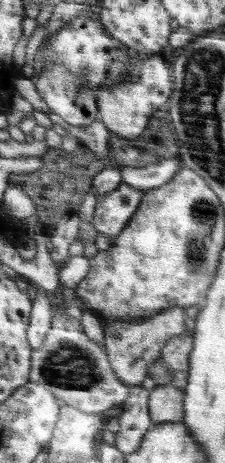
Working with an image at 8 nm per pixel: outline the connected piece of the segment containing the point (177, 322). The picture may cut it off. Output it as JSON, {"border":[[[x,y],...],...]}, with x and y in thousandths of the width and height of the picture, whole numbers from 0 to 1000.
{"border":[[[760,663],[649,687],[631,695],[498,695],[458,704],[462,741],[476,749],[489,788],[516,810],[582,842],[627,832],[653,812],[653,793],[716,771],[716,754],[782,724],[827,719],[822,665]]]}

